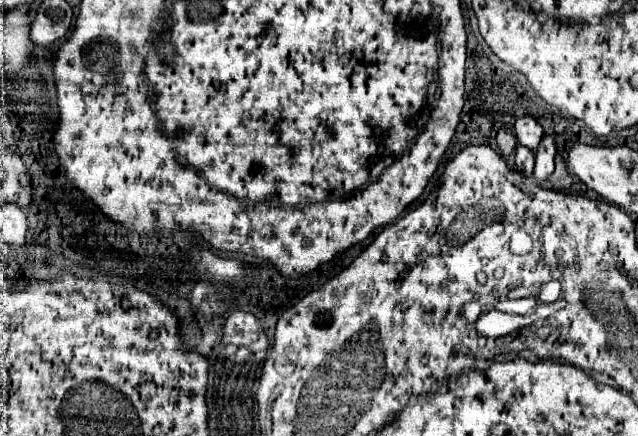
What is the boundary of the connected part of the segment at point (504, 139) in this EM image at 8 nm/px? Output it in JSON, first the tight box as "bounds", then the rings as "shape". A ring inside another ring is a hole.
{"bounds":[497,130,517,156],"shape":[[[499,130],[499,134],[497,134],[497,146],[499,146],[499,152],[503,156],[509,156],[515,150],[515,146],[517,146],[517,140],[515,140],[513,132],[511,130]]]}

